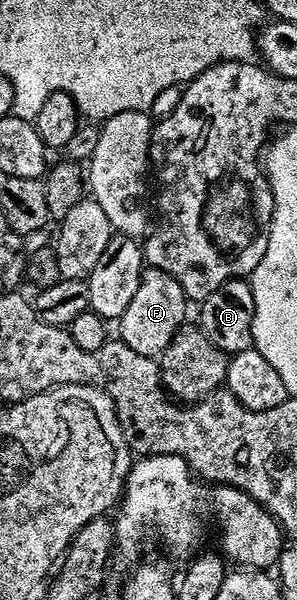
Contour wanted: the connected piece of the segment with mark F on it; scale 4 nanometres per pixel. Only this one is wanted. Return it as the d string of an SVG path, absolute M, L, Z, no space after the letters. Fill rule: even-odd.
M146 268L142 271L142 279L136 288L136 296L132 296L132 304L122 313L117 323L120 333L120 340L132 352L140 352L151 356L161 355L162 351L168 348L177 330L187 321L186 306L188 299L184 288L168 276L168 272Z

